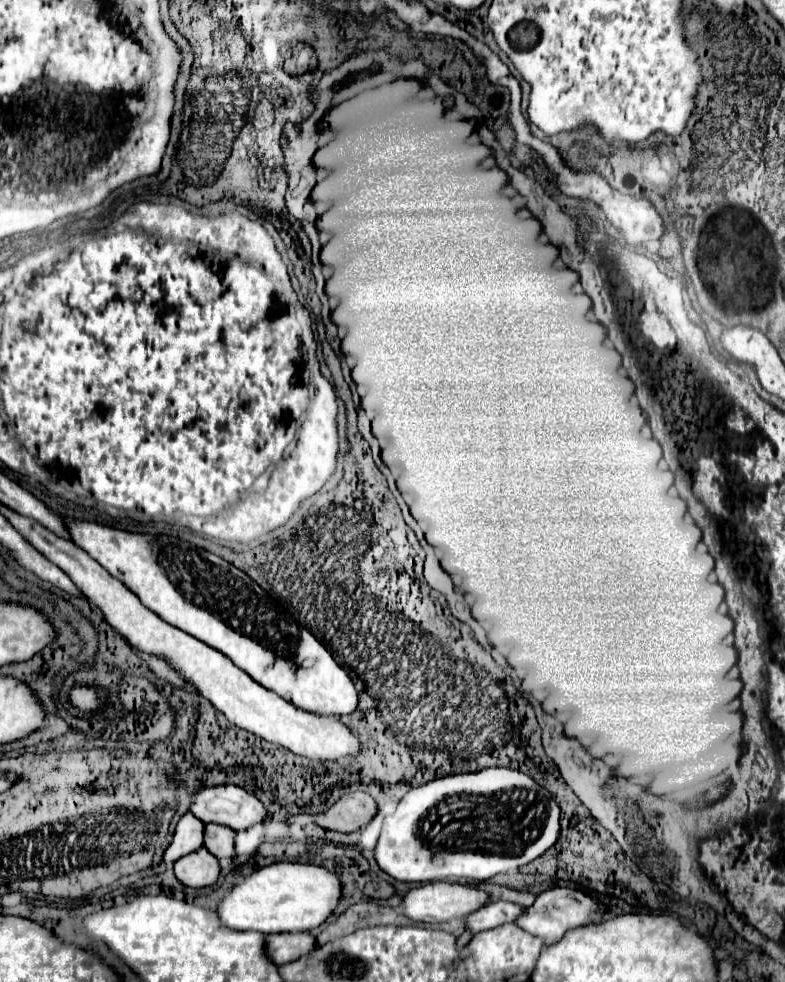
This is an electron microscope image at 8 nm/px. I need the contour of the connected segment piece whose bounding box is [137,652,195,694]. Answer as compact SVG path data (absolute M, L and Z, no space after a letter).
M137 652L137 654L139 654L141 660L145 660L145 662L149 664L149 668L151 668L159 678L163 678L163 680L167 680L167 682L171 682L171 684L175 684L175 686L181 686L181 688L185 688L185 690L189 690L189 692L195 694L195 690L193 690L179 674L175 674L175 670L173 670L171 666L167 666L161 658L147 656L147 654L143 654L143 652Z

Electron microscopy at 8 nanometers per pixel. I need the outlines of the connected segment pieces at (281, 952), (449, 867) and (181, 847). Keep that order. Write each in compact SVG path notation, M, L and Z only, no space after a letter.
M309 932L267 936L267 954L277 966L307 956L307 952L315 950L315 946L317 946L315 936Z
M501 766L501 768L483 768L483 770L477 770L477 772L449 774L449 776L435 778L435 780L431 780L427 784L421 784L417 788L411 788L403 796L403 800L397 806L397 810L383 820L383 830L381 830L377 848L375 848L375 858L377 858L377 864L387 874L391 874L393 878L403 880L403 882L437 882L437 880L461 880L461 878L465 878L465 880L489 880L495 874L505 874L505 872L517 870L517 868L533 862L535 858L545 854L551 846L555 846L555 842L559 840L559 830L561 830L559 814L561 814L561 810L559 810L557 802L553 800L553 796L549 794L549 790L539 786L531 776L527 776L527 774L519 772L519 770Z
M185 814L177 824L177 832L173 836L171 846L165 850L165 860L175 862L199 850L203 846L203 828L205 824L199 818L195 818L193 814Z

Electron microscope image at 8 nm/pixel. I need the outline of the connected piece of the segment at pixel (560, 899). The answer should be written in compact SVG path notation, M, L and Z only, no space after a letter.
M551 888L551 890L545 890L545 892L539 894L539 898L535 900L535 904L529 906L529 908L523 912L523 916L517 920L517 926L521 926L523 930L527 930L527 932L533 934L533 936L539 936L539 938L547 940L547 946L551 946L551 944L559 942L559 940L565 936L565 932L569 932L569 930L573 930L573 928L587 926L587 924L591 924L591 922L597 922L597 920L593 920L593 914L603 916L605 912L607 912L607 906L603 906L603 904L597 902L597 900L593 900L589 894L585 894L585 892L581 892L581 890L571 890L571 888Z

